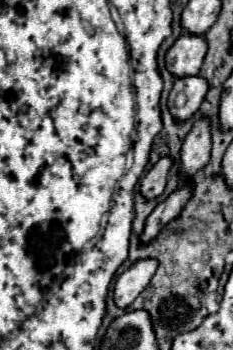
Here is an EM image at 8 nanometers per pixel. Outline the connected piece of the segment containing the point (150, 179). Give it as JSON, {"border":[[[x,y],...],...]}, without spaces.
{"border":[[[169,155],[161,157],[151,167],[151,171],[141,181],[141,193],[143,193],[145,199],[157,199],[165,191],[165,185],[167,185],[167,177],[169,177],[171,167],[173,167],[173,159]]]}

